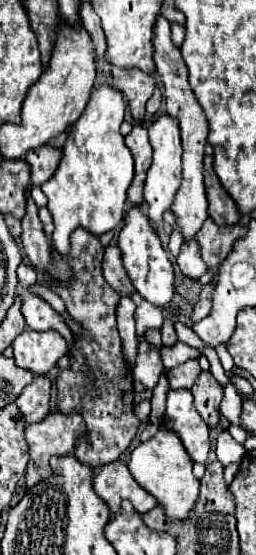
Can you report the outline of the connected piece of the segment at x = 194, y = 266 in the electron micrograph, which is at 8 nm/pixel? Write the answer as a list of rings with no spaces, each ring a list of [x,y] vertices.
[[[196,237],[192,239],[186,239],[180,247],[180,255],[176,257],[176,263],[180,267],[180,271],[190,277],[190,279],[200,279],[208,267],[206,263],[202,261],[202,255],[200,255],[200,245],[196,241]]]

